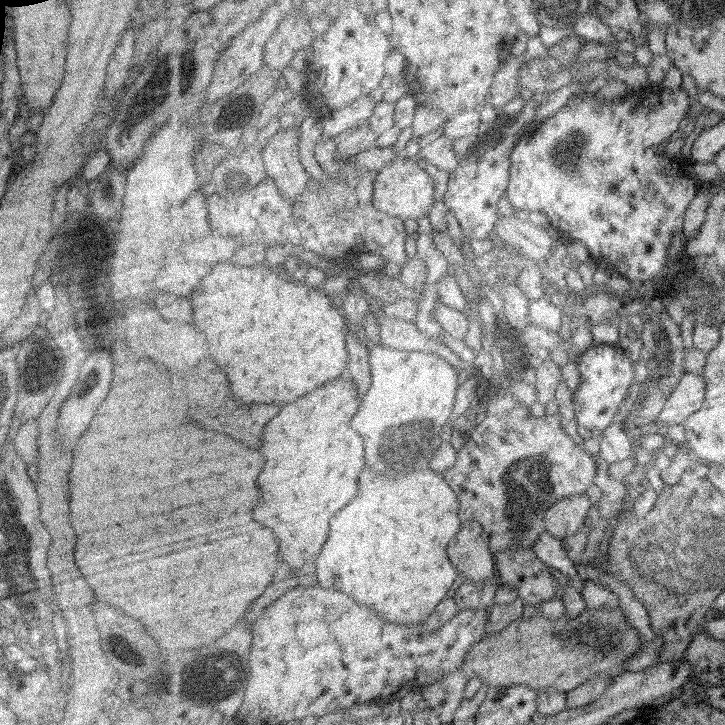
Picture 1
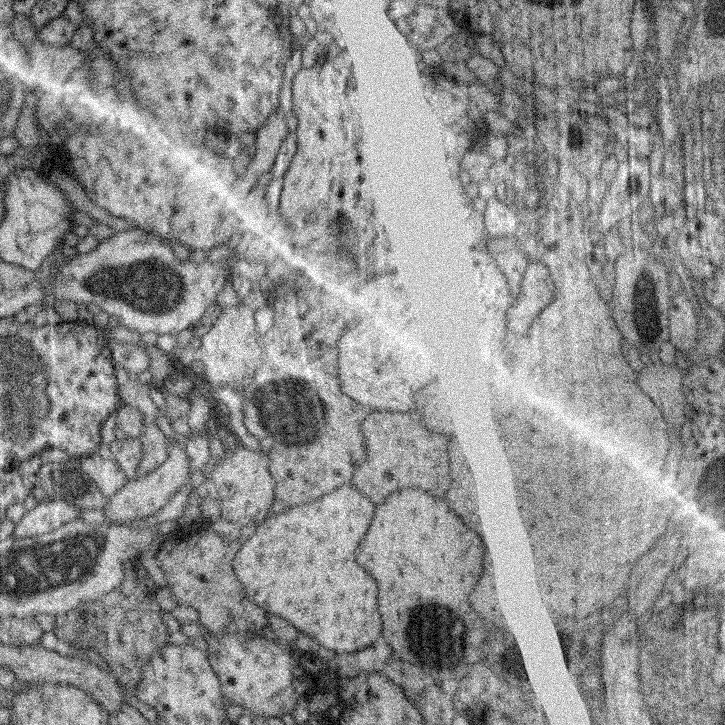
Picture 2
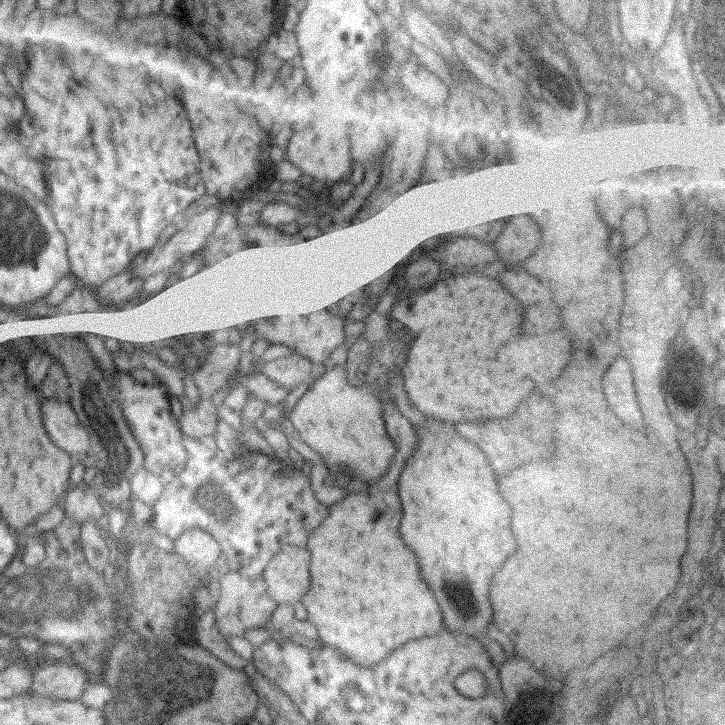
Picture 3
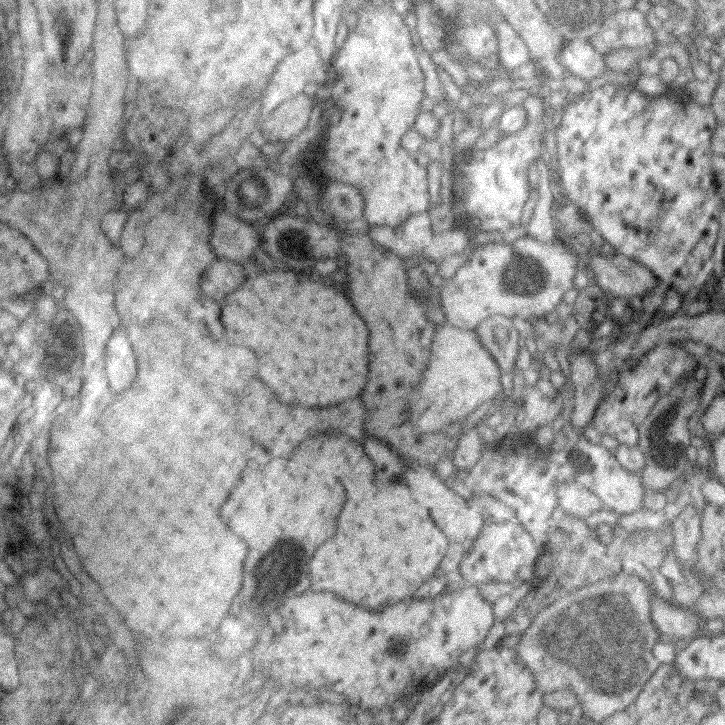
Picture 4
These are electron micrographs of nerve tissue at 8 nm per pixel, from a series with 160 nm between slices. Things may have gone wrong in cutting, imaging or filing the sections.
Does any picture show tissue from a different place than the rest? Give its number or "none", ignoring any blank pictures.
none

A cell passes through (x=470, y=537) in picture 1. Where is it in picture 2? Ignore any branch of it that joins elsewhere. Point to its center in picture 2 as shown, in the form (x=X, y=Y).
(x=247, y=491)

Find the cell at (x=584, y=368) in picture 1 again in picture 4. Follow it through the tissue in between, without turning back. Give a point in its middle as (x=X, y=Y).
(x=637, y=390)

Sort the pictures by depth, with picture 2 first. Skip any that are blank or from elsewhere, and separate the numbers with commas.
2, 4, 3, 1

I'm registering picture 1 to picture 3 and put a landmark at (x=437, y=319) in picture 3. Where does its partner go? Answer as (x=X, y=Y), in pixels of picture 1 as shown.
(x=282, y=311)

